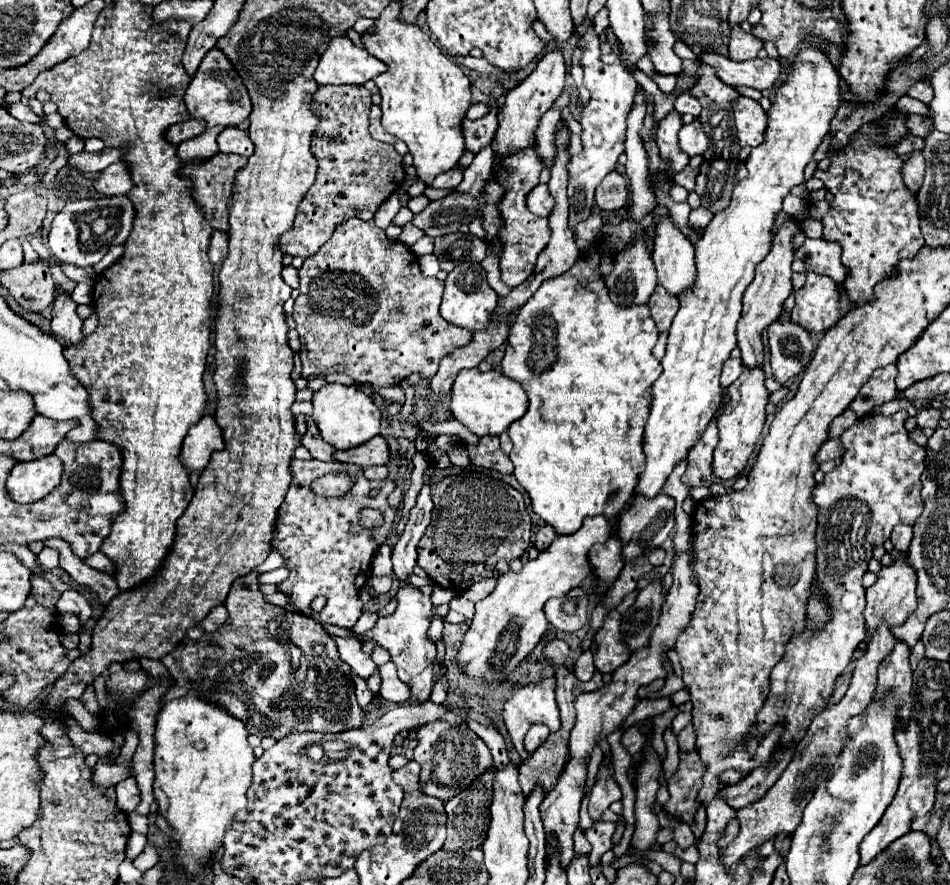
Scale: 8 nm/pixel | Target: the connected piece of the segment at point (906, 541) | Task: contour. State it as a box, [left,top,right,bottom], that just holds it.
[890,524,912,552]

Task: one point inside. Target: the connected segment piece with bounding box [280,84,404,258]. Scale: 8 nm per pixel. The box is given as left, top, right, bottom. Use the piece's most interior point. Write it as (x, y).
(356, 173)

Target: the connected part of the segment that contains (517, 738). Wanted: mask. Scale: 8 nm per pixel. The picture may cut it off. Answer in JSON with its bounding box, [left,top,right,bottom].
[502,678,560,760]

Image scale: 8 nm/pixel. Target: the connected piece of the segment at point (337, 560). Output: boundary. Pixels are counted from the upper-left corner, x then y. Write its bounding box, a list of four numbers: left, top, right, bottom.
[274,460,396,628]

